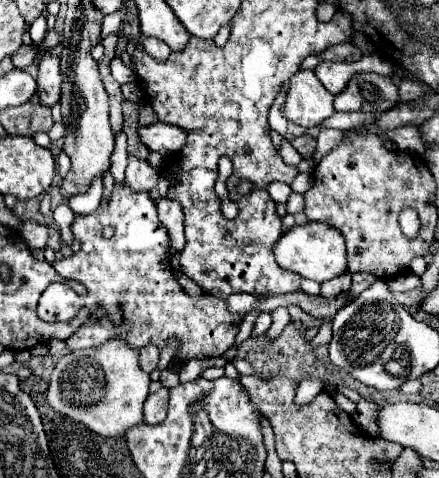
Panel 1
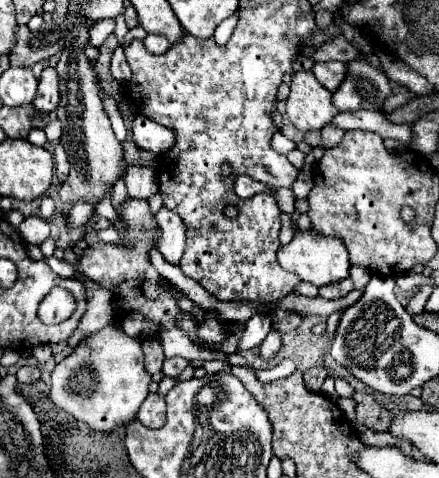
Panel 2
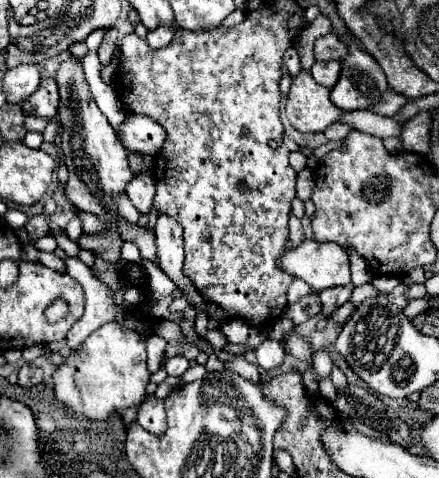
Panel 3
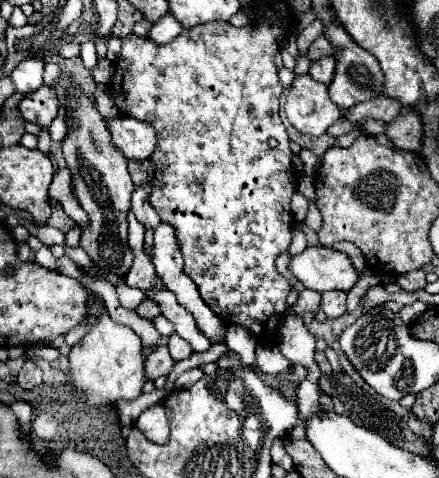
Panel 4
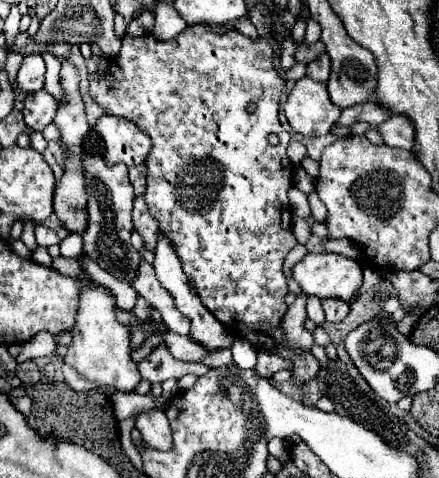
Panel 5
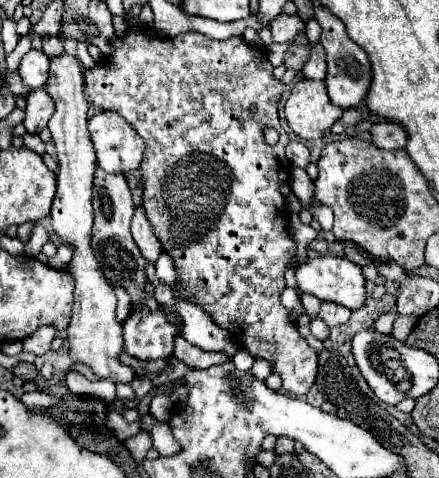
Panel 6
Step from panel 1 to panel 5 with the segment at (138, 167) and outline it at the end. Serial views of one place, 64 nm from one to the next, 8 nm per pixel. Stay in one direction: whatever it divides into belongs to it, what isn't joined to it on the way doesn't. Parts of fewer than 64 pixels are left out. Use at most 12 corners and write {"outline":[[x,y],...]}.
{"outline":[[144,198],[134,200],[134,230],[142,248],[156,252],[156,220]]}

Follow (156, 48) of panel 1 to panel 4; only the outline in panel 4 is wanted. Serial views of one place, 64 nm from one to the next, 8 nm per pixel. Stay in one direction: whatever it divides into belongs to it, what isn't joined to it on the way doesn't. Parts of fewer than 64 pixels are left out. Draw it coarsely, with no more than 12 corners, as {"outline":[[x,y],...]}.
{"outline":[[164,14],[150,30],[150,40],[166,44],[184,28],[172,14]]}

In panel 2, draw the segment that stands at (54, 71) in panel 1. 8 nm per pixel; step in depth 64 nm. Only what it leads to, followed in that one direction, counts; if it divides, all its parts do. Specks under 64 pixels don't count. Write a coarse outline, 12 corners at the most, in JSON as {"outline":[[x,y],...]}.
{"outline":[[44,68],[38,94],[36,112],[52,112],[58,106],[58,76]]}

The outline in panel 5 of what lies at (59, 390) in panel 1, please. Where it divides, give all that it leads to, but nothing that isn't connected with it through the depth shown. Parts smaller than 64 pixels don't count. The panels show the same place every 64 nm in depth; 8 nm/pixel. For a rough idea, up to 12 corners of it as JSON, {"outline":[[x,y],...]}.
{"outline":[[84,272],[64,360],[90,382],[134,392],[128,328]]}

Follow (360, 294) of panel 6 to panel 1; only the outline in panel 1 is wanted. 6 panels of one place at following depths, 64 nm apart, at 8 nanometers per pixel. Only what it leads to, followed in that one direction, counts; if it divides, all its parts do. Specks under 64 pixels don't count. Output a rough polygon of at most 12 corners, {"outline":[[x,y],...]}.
{"outline":[[294,226],[274,248],[280,268],[316,282],[348,270],[344,238]]}

